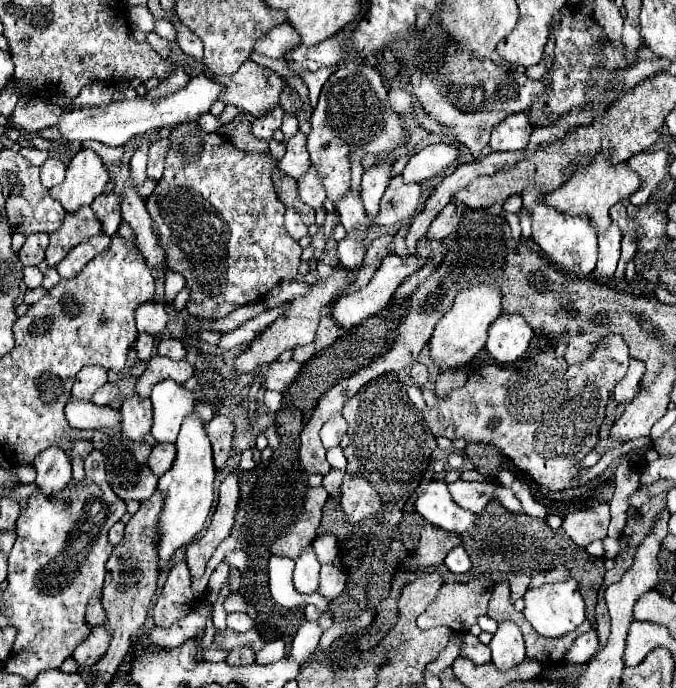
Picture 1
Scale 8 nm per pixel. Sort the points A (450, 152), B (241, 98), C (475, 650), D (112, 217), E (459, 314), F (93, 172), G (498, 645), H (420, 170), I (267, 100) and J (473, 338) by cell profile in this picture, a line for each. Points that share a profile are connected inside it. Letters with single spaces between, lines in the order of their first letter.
A H
B I
C
D
E J
F
G

